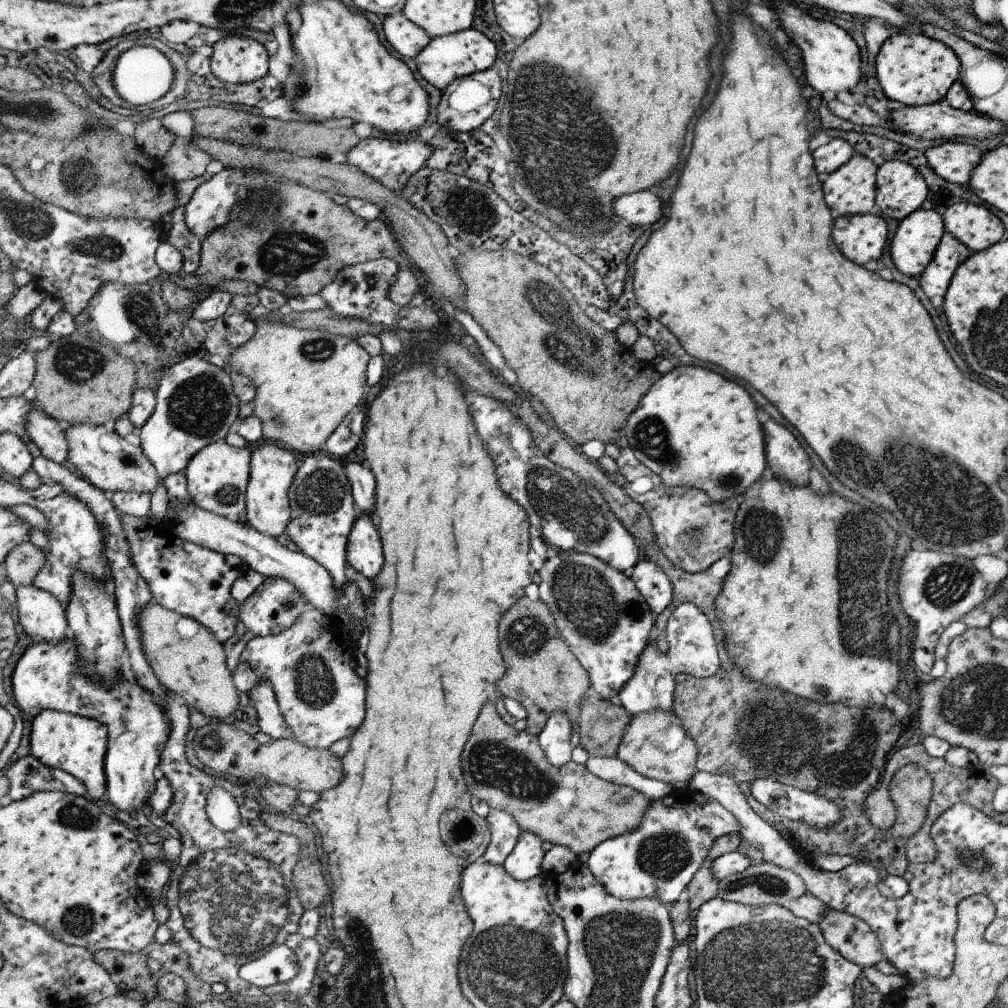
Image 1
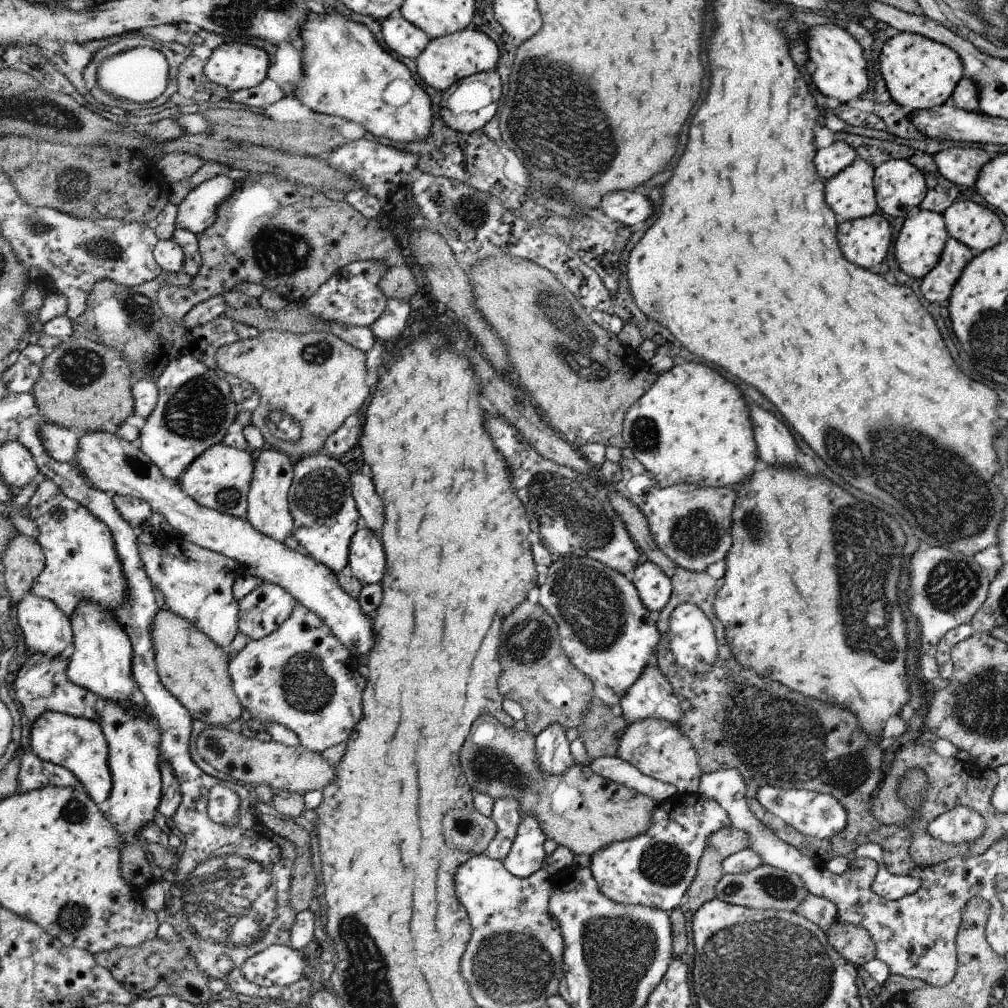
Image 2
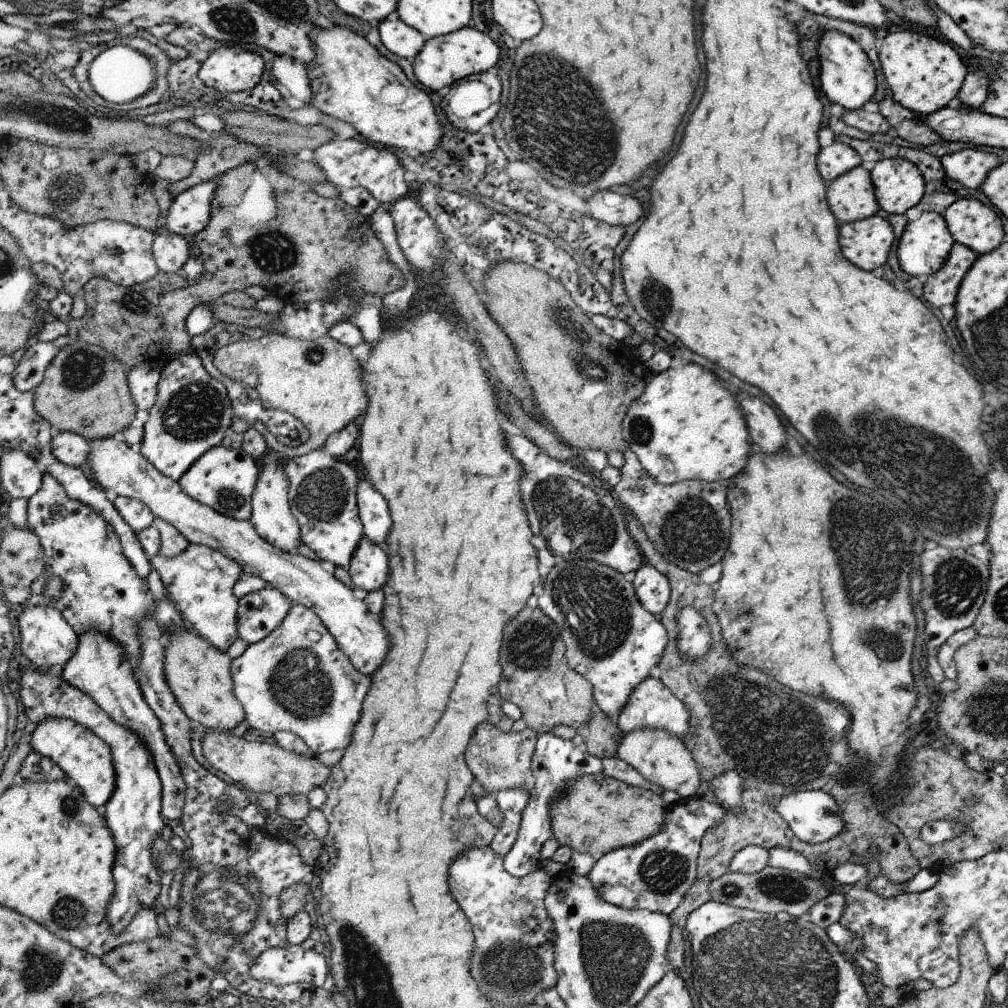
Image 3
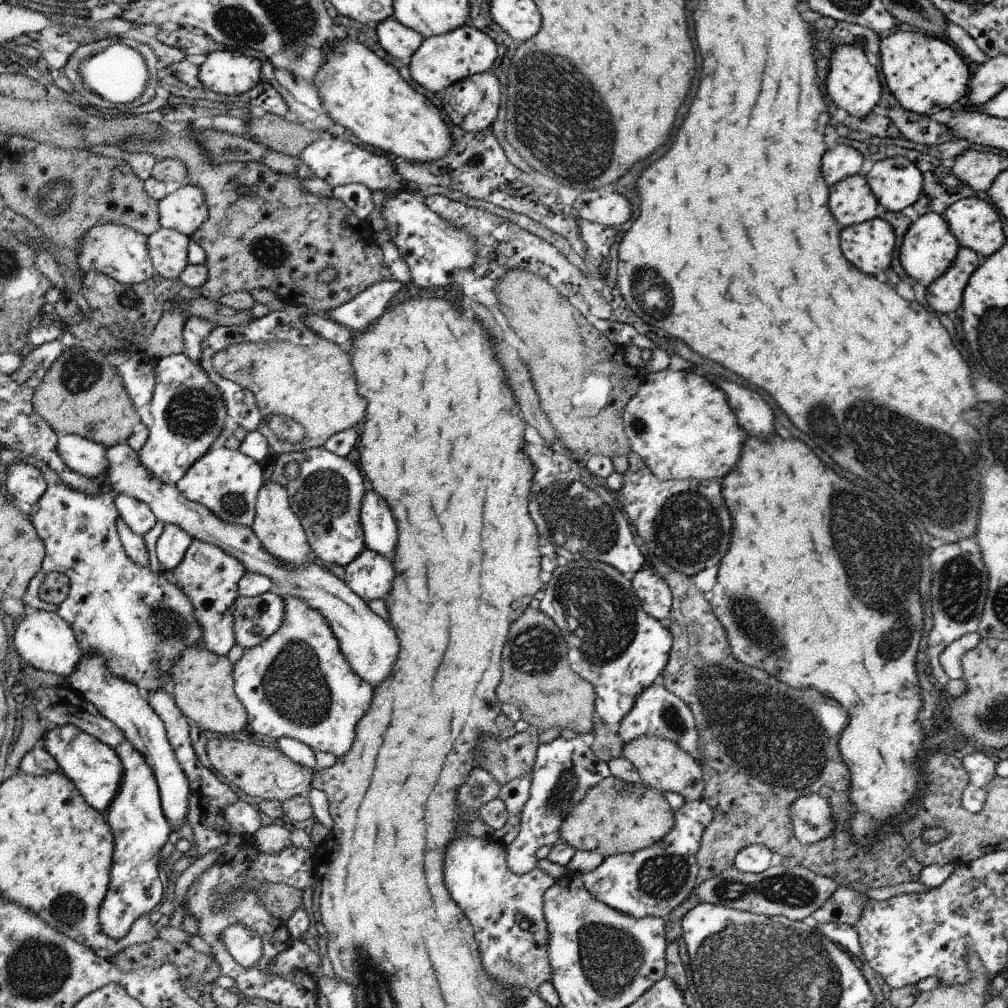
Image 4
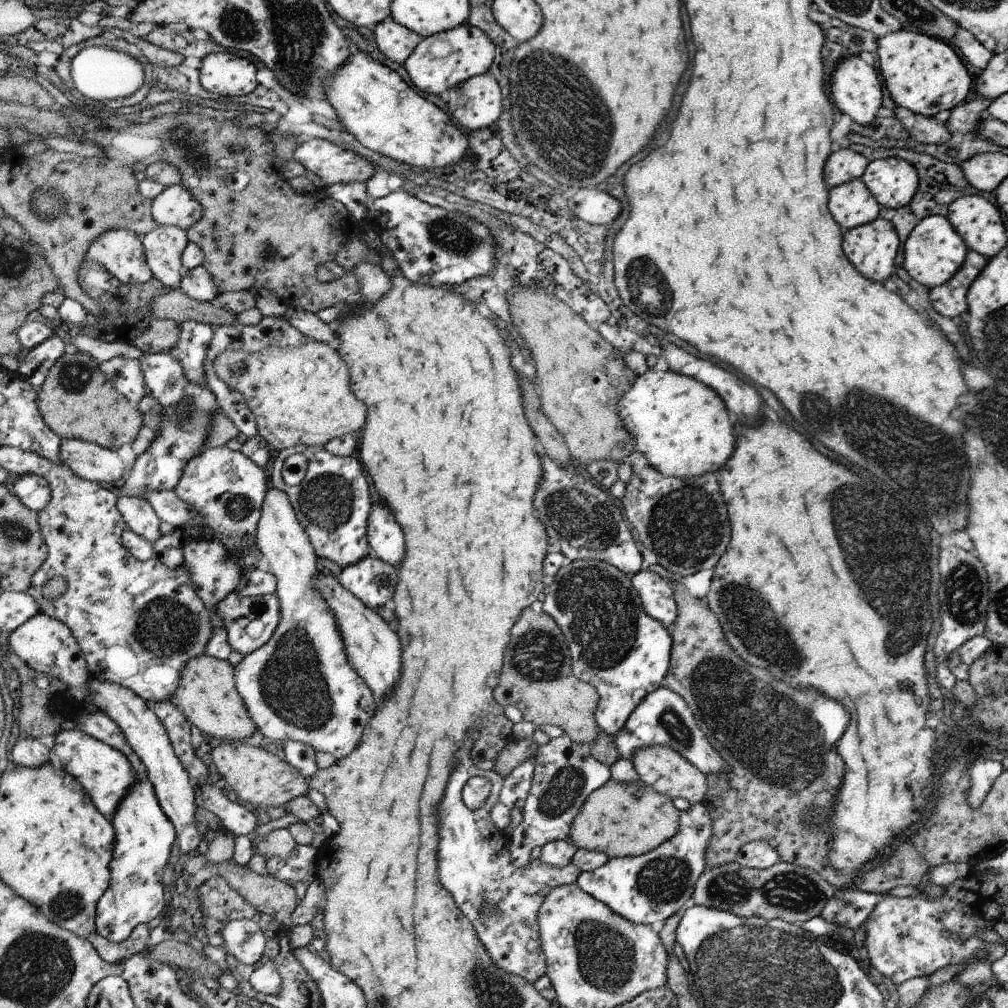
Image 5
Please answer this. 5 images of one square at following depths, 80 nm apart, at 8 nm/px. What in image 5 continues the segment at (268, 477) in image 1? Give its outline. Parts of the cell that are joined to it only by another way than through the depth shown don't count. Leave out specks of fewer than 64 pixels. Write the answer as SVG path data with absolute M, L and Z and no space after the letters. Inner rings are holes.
M278 487L267 490L259 518L256 548L268 560L269 572L277 578L275 593L281 602L281 621L271 640L244 656L236 666L236 690L247 705L255 728L264 736L279 742L290 740L312 745L316 751L331 752L336 758L346 757L358 746L364 722L376 710L367 683L348 662L346 644L340 634L335 614L315 589L315 576L322 571L309 534L298 519L289 496Z

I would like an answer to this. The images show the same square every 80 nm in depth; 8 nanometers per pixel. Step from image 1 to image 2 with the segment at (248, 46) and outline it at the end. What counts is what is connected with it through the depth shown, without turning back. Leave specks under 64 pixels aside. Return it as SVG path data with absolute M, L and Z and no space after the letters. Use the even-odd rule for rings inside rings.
M227 40L212 51L204 72L214 84L222 84L234 91L259 85L270 68L268 55L263 49Z

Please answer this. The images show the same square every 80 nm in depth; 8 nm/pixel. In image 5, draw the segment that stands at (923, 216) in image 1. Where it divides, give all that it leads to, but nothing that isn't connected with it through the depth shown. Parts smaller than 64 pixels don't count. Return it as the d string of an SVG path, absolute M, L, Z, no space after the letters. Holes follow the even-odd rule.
M928 215L918 224L902 244L902 266L906 272L927 289L943 285L966 261L969 248L951 221L944 215Z

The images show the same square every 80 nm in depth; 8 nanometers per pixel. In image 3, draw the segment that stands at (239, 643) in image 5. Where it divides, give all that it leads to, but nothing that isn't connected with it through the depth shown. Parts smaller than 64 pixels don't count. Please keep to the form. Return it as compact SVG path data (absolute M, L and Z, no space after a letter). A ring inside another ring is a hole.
M272 586L262 587L239 600L240 638L249 644L262 641L287 618L292 602Z

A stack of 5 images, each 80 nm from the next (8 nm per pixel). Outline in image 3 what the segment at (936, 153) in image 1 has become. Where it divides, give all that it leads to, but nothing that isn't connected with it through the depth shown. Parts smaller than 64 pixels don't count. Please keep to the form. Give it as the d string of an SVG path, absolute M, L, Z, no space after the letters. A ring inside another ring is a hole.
M966 147L941 158L944 172L952 180L972 190L979 189L984 179L1001 162L996 154L978 150L976 147Z

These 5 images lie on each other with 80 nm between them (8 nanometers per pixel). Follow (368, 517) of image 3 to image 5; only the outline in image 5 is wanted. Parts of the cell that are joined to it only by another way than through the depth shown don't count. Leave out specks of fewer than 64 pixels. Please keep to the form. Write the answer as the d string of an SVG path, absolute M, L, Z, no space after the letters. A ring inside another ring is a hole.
M380 502L372 504L370 521L367 522L367 539L374 556L392 564L398 564L402 560L404 556L402 530L396 524L392 512Z

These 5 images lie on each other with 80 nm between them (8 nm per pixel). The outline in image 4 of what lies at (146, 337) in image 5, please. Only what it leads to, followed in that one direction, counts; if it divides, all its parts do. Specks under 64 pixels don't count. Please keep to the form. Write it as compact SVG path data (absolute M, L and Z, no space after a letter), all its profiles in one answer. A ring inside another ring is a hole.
M166 305L162 320L148 339L145 351L156 360L185 352L184 325L187 320L178 307Z

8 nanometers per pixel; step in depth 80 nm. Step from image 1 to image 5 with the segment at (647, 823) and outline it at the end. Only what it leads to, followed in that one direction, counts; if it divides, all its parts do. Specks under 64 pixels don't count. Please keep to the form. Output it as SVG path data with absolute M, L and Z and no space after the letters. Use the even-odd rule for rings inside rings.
M704 802L691 804L681 814L679 831L669 841L664 841L650 852L638 856L614 857L599 869L583 871L578 885L625 919L661 927L675 912L684 910L684 904L693 896L695 885L706 869L707 846L711 842L714 819Z

